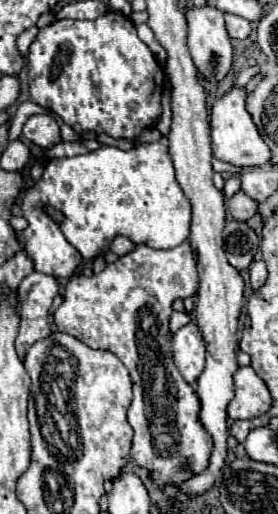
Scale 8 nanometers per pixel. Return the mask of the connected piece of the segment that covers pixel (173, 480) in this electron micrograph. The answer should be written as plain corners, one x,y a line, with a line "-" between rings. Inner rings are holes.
187,241
169,251
137,245
133,253
119,257
117,263
93,277
71,277
63,303
53,315
61,333
77,337
91,349
111,351
129,369
133,401
127,419
135,431
129,463
147,469
151,481
161,489
181,487
187,479
205,471
213,449
213,439
199,419
199,397
173,361
173,333
169,331
171,303
177,297
193,297
197,291
199,275
-
177,413
181,413
181,427

